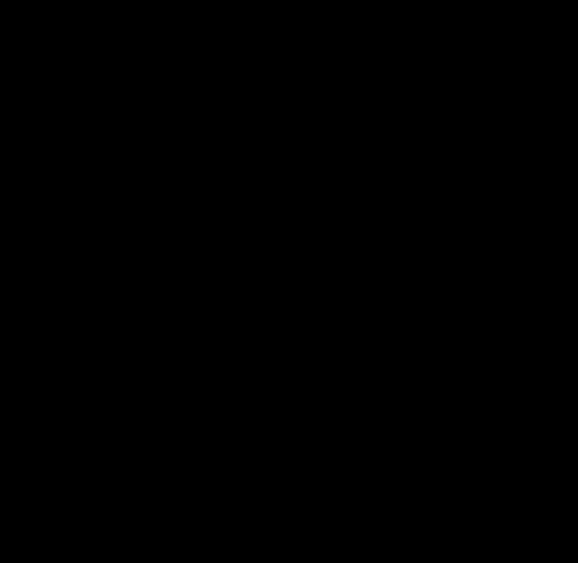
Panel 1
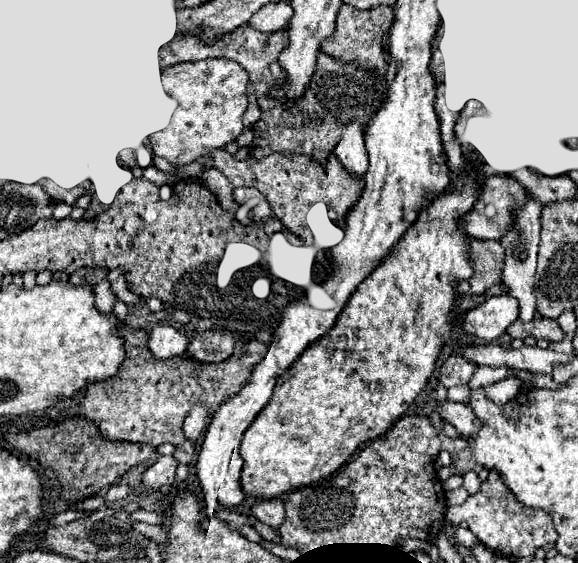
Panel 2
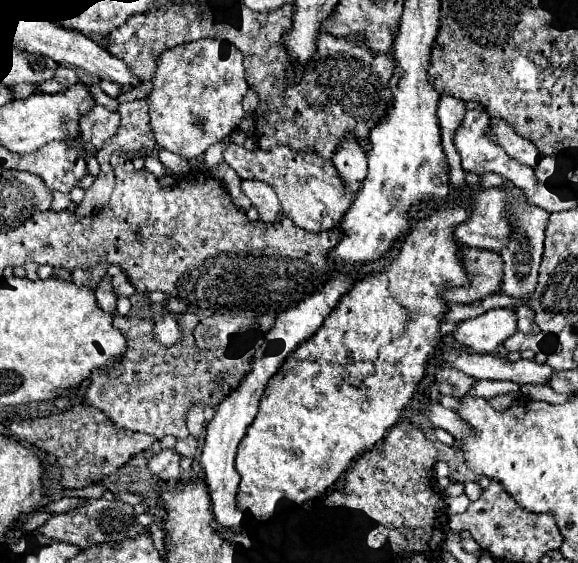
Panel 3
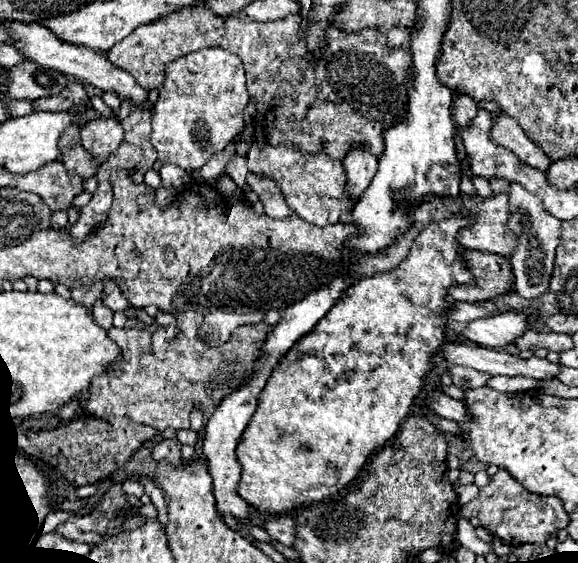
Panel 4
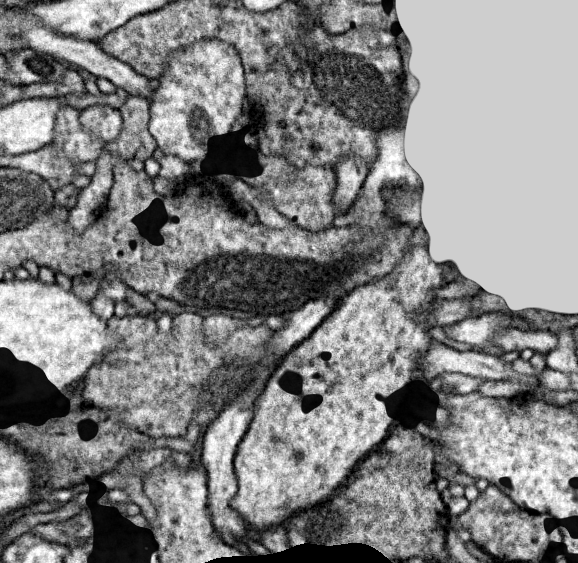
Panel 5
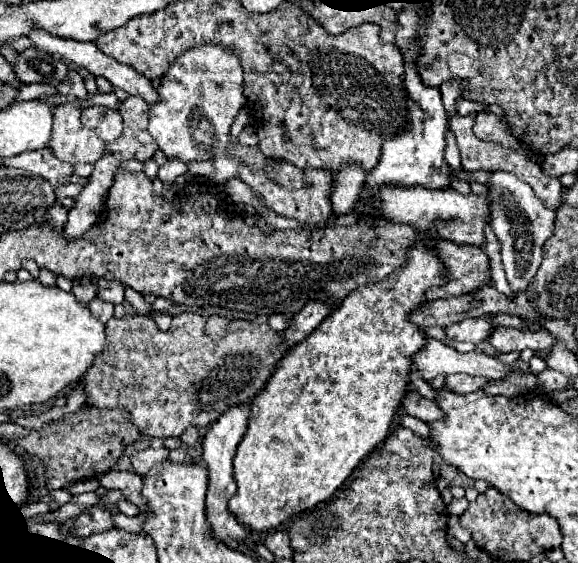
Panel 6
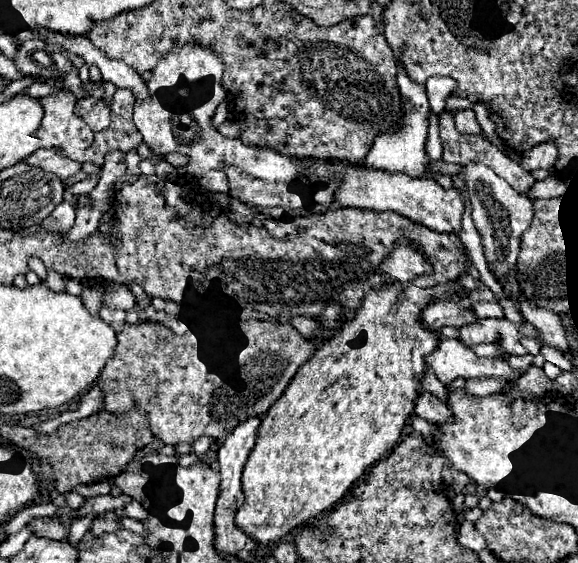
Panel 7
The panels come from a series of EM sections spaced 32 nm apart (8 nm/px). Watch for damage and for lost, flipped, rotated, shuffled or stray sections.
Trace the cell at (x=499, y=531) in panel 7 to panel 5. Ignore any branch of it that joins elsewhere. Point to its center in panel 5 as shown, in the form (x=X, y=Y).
(x=499, y=526)

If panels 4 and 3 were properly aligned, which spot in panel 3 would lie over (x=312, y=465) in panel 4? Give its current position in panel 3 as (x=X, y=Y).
(x=302, y=470)

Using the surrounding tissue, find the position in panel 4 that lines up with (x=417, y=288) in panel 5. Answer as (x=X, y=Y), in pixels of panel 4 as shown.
(x=426, y=286)

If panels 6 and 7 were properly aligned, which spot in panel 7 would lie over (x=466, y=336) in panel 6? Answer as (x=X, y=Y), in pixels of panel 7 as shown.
(x=481, y=338)

